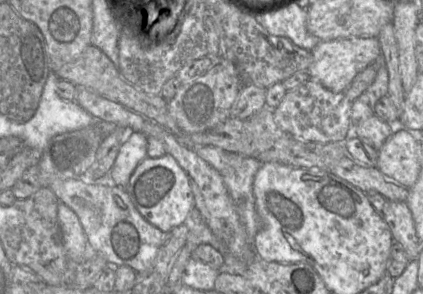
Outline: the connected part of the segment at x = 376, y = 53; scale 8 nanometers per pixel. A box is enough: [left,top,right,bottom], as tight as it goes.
[308,37,381,93]

